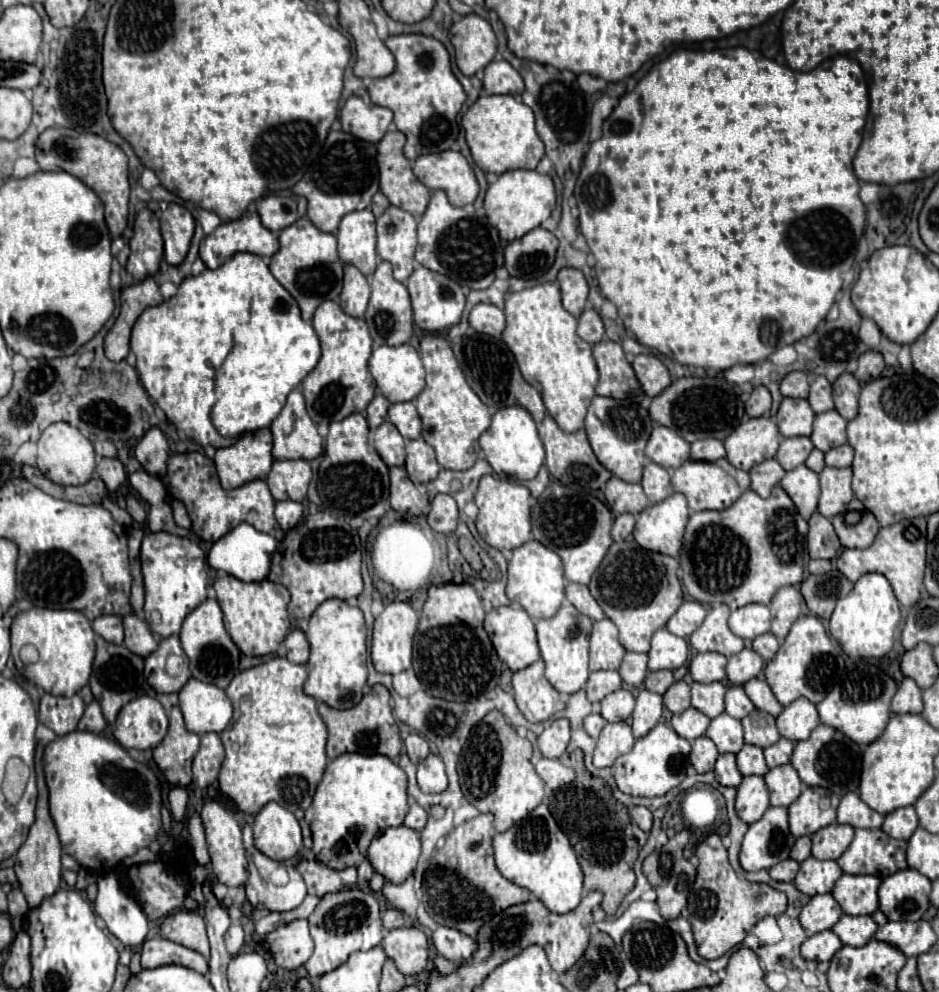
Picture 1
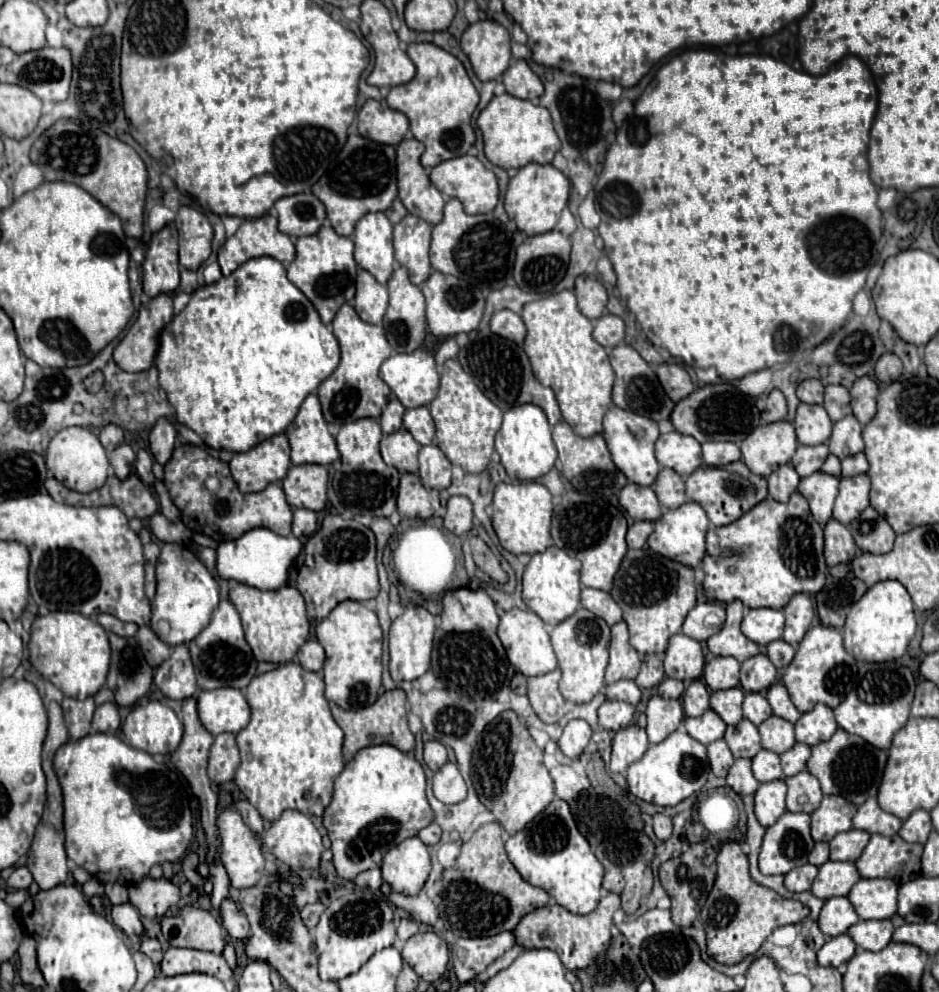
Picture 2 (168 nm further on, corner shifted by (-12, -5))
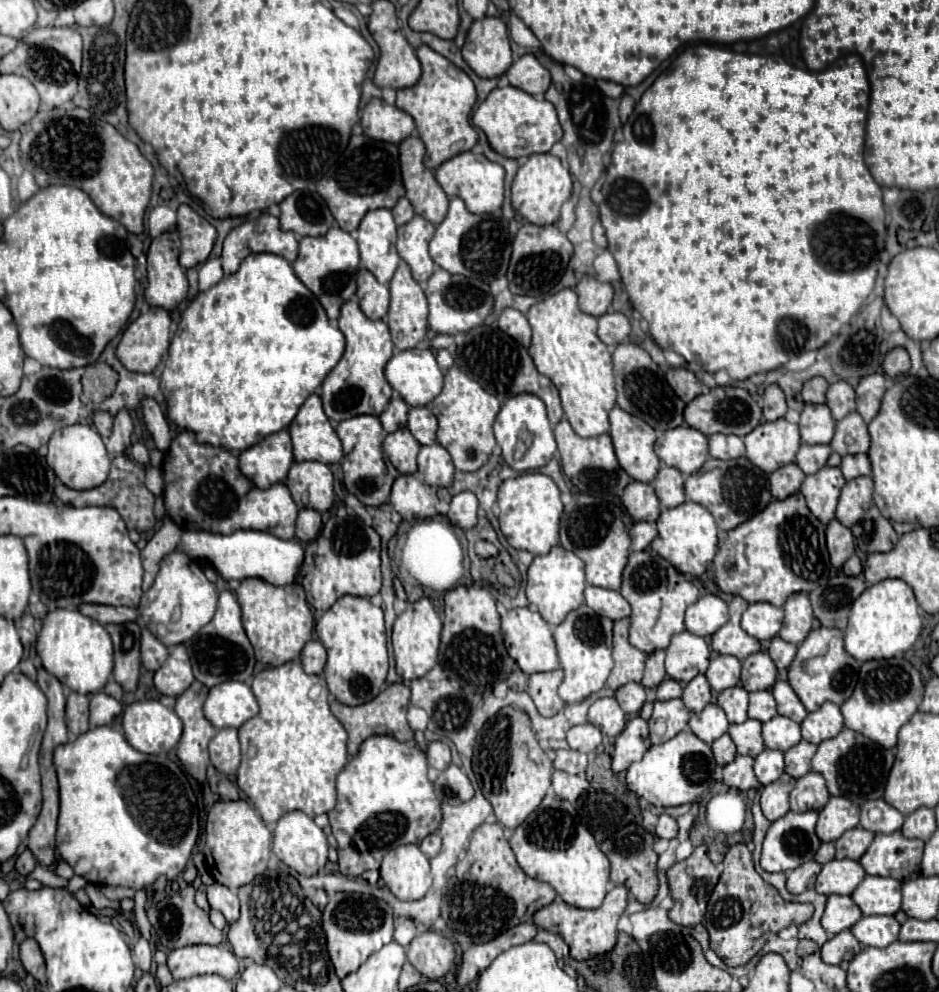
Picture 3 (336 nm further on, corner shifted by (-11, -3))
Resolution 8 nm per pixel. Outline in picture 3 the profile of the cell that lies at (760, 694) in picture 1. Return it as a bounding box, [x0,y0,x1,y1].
[772,682,806,722]

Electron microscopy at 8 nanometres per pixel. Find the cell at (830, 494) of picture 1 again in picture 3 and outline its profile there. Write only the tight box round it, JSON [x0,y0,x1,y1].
[836,476,874,528]

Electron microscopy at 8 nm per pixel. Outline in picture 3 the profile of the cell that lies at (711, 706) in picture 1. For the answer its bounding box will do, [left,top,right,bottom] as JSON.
[718,686,748,724]

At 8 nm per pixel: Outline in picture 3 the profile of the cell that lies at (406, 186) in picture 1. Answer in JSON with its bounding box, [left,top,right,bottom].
[400,136,448,226]

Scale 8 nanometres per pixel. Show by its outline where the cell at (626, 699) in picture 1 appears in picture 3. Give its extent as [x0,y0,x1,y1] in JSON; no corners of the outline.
[588,698,626,736]

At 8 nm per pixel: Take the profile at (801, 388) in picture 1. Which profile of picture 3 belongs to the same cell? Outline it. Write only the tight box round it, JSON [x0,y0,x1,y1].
[802,376,828,404]

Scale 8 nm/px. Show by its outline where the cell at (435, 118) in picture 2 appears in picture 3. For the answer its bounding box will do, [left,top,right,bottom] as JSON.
[396,44,478,170]

